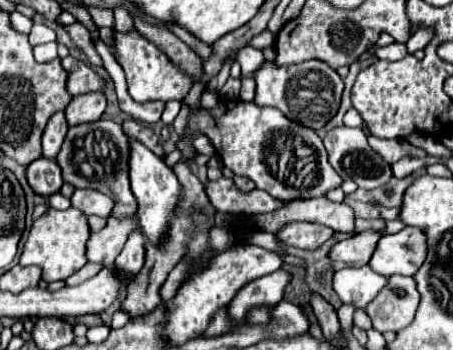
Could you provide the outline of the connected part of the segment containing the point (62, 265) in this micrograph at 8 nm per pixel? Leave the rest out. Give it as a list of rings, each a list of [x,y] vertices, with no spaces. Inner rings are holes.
[[[73,206],[67,210],[49,208],[41,218],[37,218],[33,222],[33,228],[29,232],[29,240],[25,244],[19,264],[21,266],[31,266],[31,264],[41,266],[45,282],[65,280],[87,264],[85,252],[87,252],[89,234],[91,234],[91,230],[87,224],[87,216],[83,216],[81,210],[75,210]]]

